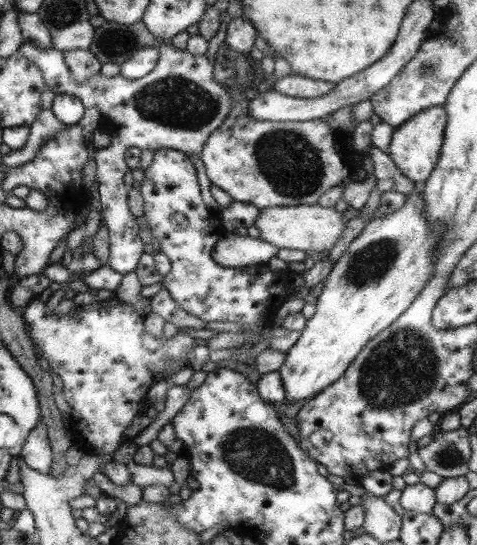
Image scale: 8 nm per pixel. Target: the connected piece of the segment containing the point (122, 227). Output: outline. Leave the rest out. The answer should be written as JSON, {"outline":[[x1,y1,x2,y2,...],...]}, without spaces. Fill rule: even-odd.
{"outline":[[22,43,18,49,22,56,30,60,40,72,42,72,42,80,44,80,47,89,55,95,66,94,76,97,84,108,96,107,100,112,101,118,104,118,101,122,101,127,105,130,105,135,110,140,107,147,97,149,94,152,93,159,94,165,96,165,95,181,98,184,98,195,100,195,101,205,101,221,104,223,108,233,108,260,106,260,106,266,110,269,120,273,120,275,126,275,133,271,135,265,138,263,138,259,145,250,145,246,141,243,138,233,139,229,135,223,134,216,130,214,128,210,128,186,122,181,126,171,129,168,124,162,124,153,128,147,137,147,141,151,156,152,160,148,175,149,188,156,191,154,201,153,206,139,210,136,210,133,214,132,227,117,227,113,230,112,231,102,229,101,229,95,226,89,221,86,218,81,215,81,212,77,212,63,208,62,206,56,199,58,190,54,185,50,178,50,174,48,171,43,166,43,157,47,160,51,158,56,158,62,156,66,152,68,152,71,146,74,144,77,140,77,134,80,128,80,125,77,121,77,120,74,116,74,112,77,104,77,100,72,82,80,82,82,74,82,72,76,70,76,70,70,64,63,63,54,56,48,40,49,30,43]]}

